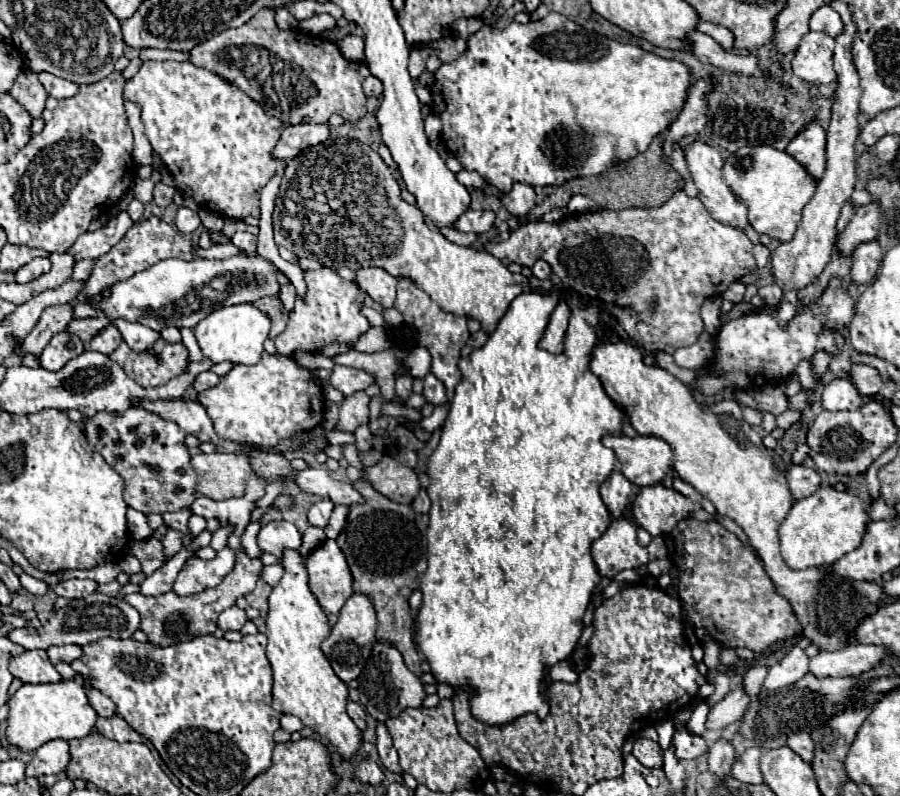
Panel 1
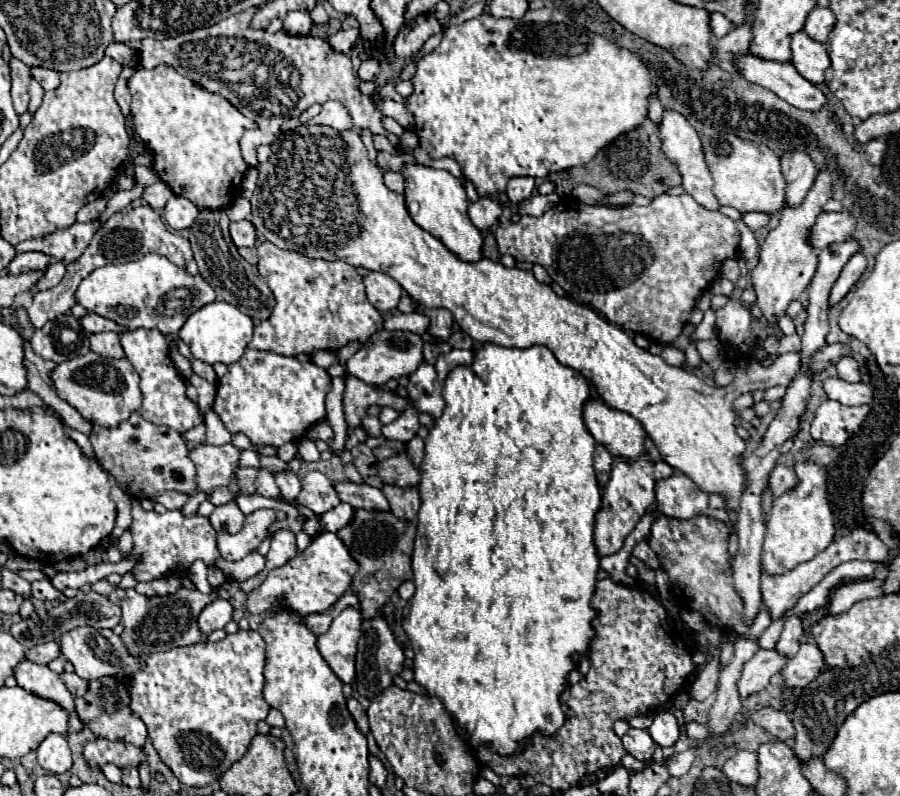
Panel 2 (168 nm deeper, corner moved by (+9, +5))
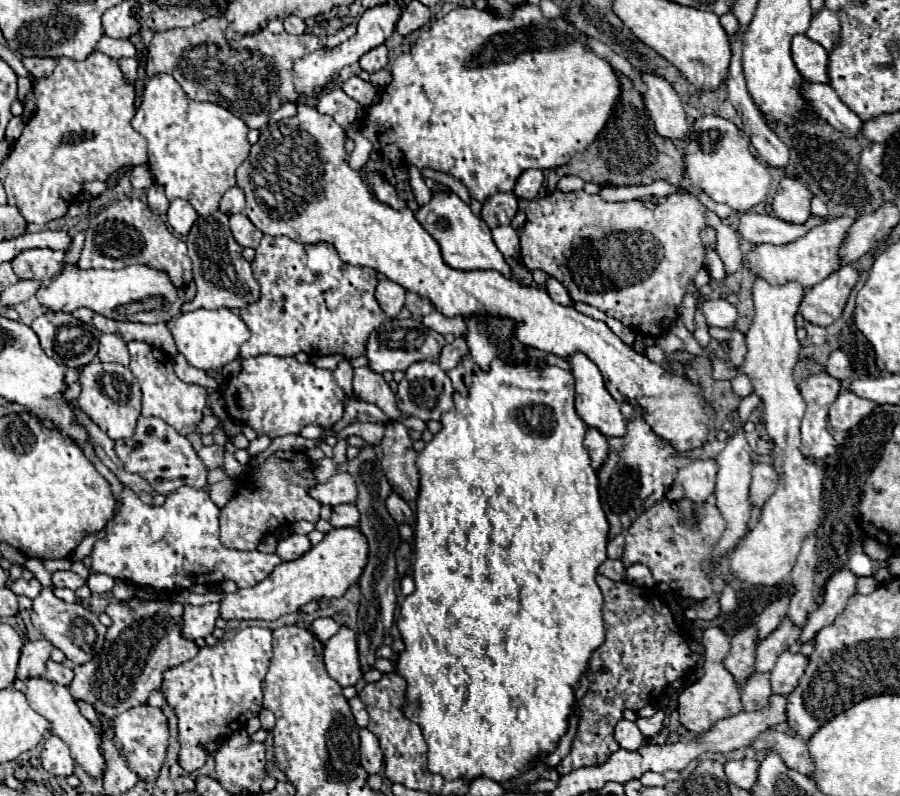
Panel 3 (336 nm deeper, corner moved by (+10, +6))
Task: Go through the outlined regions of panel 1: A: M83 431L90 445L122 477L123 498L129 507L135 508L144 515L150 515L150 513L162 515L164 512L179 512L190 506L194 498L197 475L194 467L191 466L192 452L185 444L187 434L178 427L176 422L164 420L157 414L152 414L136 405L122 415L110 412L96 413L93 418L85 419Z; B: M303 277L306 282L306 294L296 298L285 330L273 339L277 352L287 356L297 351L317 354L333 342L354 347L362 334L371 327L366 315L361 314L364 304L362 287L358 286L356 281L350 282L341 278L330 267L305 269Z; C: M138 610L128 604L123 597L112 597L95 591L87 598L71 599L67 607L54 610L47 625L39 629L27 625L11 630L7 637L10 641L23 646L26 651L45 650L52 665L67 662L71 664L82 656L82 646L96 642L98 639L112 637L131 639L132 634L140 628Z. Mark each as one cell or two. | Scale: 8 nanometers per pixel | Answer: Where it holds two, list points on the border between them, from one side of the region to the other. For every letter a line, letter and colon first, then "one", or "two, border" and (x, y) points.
A: one
B: one
C: two, border (81, 646), (75, 644), (54, 644), (45, 651)

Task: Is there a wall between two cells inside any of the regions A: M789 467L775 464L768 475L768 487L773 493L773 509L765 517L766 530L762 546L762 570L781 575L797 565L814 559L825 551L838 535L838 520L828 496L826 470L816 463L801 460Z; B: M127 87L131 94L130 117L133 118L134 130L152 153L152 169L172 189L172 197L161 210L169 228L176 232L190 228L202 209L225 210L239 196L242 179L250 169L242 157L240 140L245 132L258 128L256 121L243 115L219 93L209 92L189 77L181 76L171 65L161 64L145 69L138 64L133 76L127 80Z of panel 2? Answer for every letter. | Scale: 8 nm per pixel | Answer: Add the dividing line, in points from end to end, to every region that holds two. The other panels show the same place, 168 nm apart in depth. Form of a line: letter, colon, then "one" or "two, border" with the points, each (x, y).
A: two, border (793, 464), (793, 472), (797, 478), (796, 484), (775, 498)
B: two, border (173, 194), (180, 194), (188, 198), (199, 209)

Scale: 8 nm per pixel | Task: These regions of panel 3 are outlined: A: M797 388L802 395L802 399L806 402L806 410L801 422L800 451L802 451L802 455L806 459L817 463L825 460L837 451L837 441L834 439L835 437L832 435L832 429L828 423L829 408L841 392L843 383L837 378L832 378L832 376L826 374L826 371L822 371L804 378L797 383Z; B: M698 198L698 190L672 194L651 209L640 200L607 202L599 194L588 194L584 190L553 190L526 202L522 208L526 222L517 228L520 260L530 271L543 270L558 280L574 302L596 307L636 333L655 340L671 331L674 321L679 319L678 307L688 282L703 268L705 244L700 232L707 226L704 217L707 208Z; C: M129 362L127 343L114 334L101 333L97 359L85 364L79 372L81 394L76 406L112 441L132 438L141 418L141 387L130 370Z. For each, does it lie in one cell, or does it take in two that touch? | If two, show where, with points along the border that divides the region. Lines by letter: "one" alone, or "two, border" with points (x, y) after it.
A: one
B: one
C: two, border (97, 359), (104, 362), (121, 363), (128, 367)

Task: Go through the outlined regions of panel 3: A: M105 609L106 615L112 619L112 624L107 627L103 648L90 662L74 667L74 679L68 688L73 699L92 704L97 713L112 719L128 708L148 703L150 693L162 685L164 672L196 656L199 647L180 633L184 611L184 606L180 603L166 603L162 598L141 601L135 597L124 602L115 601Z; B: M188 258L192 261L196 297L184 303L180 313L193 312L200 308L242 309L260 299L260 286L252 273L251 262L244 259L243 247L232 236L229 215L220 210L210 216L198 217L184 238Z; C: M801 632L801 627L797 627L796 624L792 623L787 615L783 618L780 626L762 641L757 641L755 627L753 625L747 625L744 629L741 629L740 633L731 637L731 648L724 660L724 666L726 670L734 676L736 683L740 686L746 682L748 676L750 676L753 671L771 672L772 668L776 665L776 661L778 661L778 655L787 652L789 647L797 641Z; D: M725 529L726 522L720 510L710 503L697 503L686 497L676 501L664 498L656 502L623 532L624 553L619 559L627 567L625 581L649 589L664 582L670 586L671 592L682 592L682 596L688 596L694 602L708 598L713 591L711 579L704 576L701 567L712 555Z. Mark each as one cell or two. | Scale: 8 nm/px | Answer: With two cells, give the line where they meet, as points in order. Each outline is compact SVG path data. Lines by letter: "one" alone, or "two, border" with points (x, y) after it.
A: one
B: one
C: two, border (757, 641), (754, 654), (755, 670)
D: two, border (627, 567), (632, 563), (642, 563), (649, 570), (656, 584)

